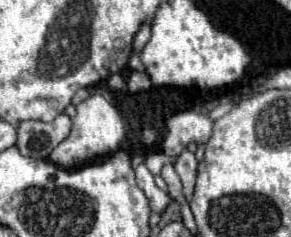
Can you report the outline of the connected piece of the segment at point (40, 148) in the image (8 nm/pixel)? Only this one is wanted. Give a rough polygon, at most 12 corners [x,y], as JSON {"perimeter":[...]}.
{"perimeter":[[70,117],[18,123],[22,155],[48,159],[68,137]]}

